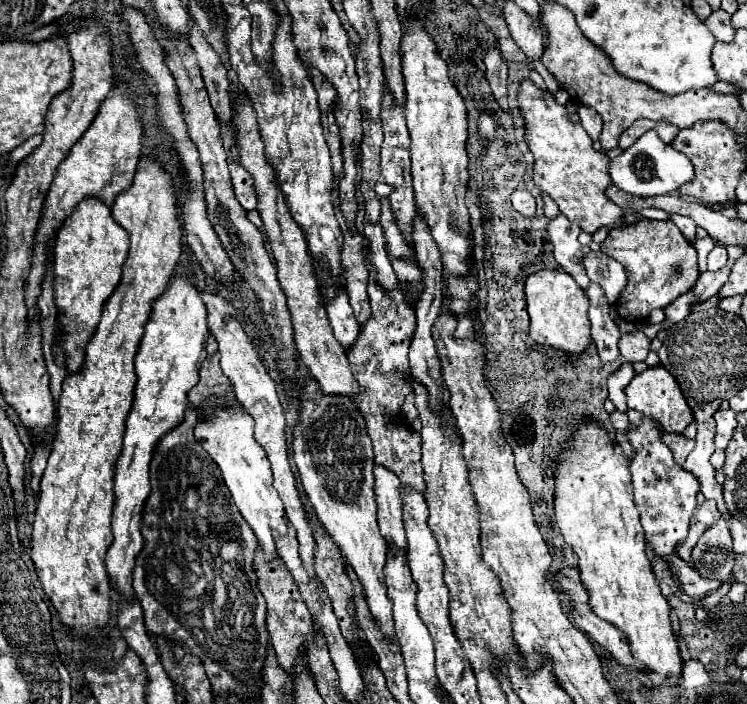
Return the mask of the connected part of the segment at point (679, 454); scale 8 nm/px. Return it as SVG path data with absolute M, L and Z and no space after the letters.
M661 433L661 439L665 445L669 445L673 457L675 457L675 463L677 465L683 465L687 455L693 451L695 447L695 439L687 439L685 435L675 435L675 433Z

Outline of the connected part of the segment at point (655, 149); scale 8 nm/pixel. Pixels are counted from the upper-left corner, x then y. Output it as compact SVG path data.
M655 131L643 133L629 149L625 149L619 157L611 159L609 163L609 175L613 183L623 189L625 193L639 195L639 197L653 197L653 195L667 195L677 191L681 185L691 181L693 165L691 161L673 149L669 143L659 141Z

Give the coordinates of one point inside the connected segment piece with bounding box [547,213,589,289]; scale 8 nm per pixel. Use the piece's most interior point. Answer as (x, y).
(568, 252)

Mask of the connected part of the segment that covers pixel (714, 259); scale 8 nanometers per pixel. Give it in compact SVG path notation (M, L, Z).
M715 245L715 249L709 253L709 259L707 259L709 271L719 271L725 265L727 265L727 249L721 245Z

